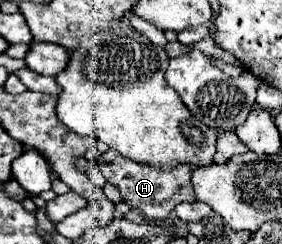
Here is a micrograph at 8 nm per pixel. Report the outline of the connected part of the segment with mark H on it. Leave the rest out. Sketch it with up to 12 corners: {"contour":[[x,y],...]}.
{"contour":[[114,150],[98,166],[126,204],[164,220],[194,202],[192,166],[158,172]]}

